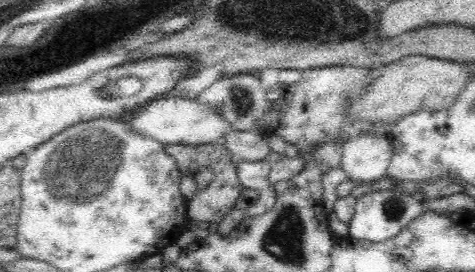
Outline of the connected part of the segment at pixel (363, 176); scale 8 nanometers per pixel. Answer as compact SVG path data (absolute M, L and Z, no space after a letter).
M362 134L344 141L339 166L351 181L367 183L379 180L381 176L386 176L393 150L389 135Z

